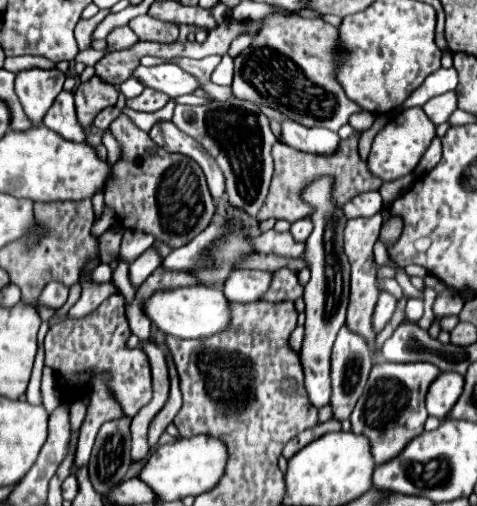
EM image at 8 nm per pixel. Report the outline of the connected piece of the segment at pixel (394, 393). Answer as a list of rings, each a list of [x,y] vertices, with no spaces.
[[[378,362],[368,378],[368,384],[350,416],[352,432],[368,438],[372,448],[372,458],[376,464],[384,464],[402,448],[424,432],[424,422],[428,412],[424,408],[424,396],[432,380],[440,374],[434,364],[414,362],[414,364],[394,364],[394,362]]]

